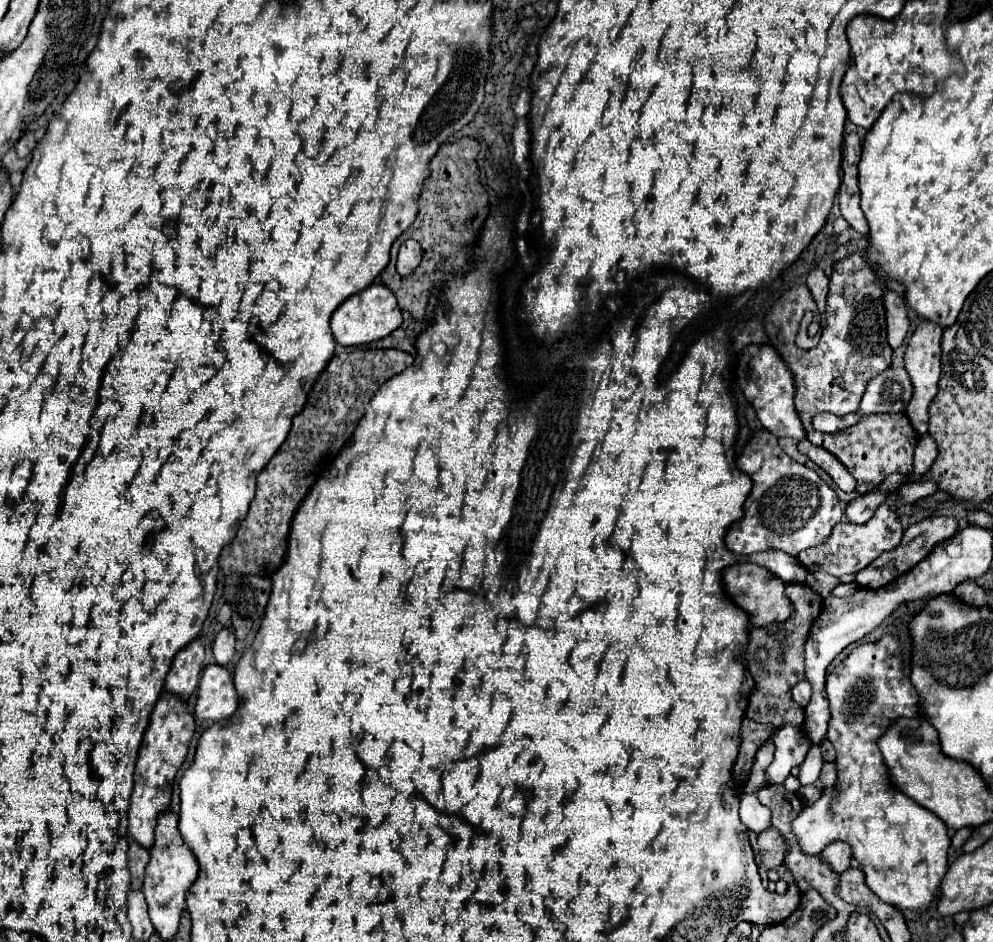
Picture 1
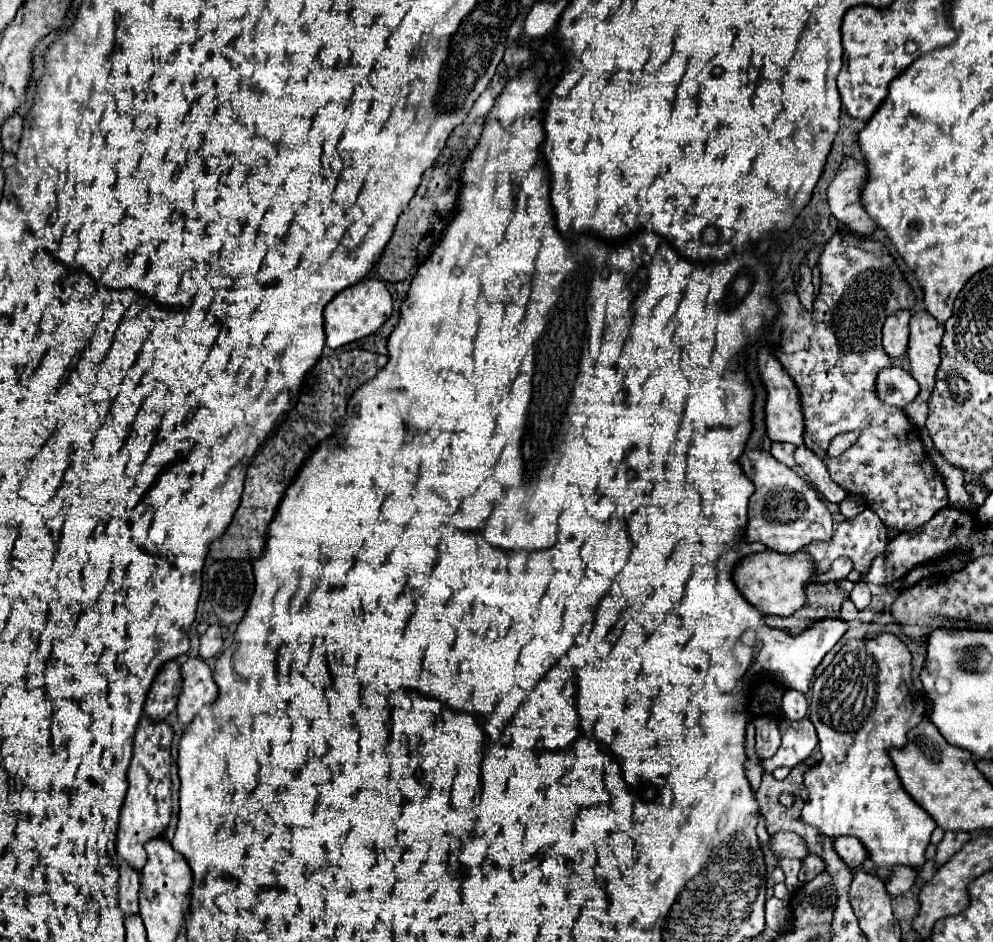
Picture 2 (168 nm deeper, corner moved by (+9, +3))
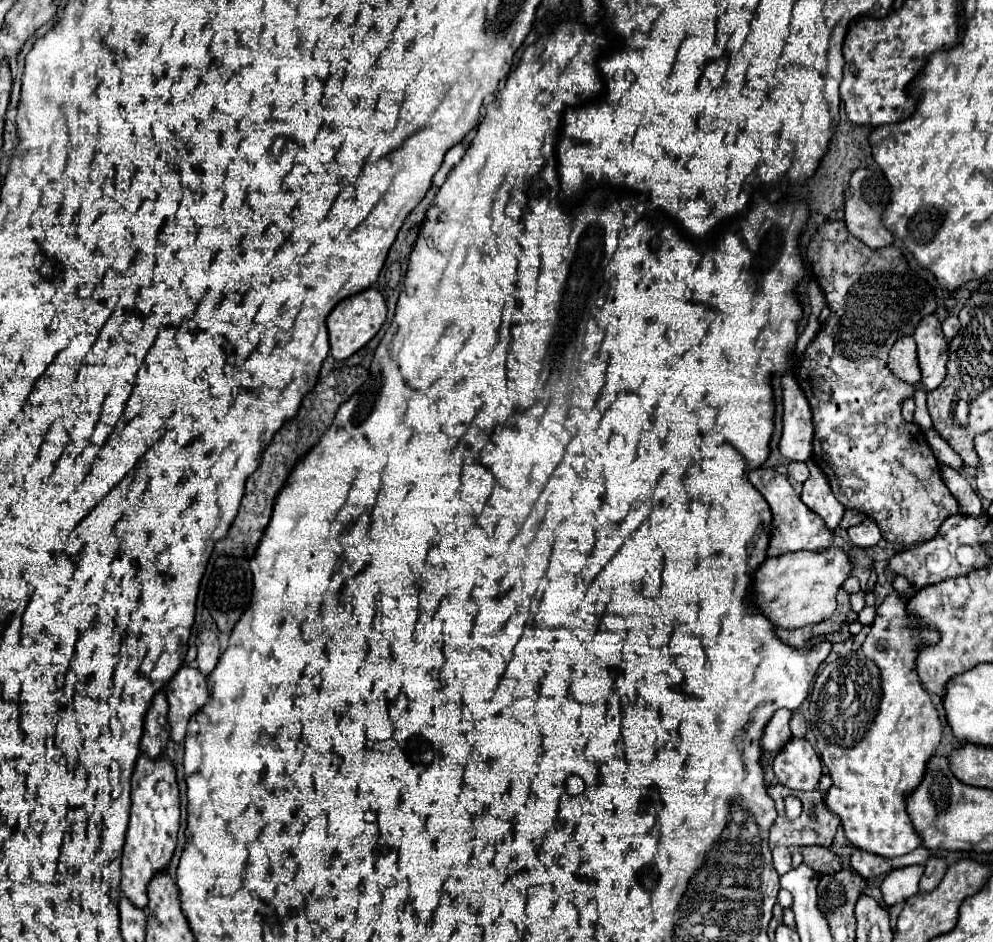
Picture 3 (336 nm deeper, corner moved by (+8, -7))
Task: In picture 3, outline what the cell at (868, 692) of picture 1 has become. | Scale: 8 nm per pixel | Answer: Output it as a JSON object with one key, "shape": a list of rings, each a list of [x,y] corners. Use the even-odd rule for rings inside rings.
{"shape":[[[915,586],[907,594],[893,590],[877,606],[877,618],[863,648],[849,658],[839,658],[827,664],[815,678],[809,702],[809,724],[817,740],[815,746],[833,778],[833,786],[825,796],[825,804],[841,818],[847,840],[851,840],[857,848],[883,858],[903,856],[921,846],[921,838],[913,830],[905,808],[905,796],[909,794],[909,788],[917,788],[921,784],[925,766],[935,754],[943,732],[939,712],[921,686],[915,668],[919,648],[923,644],[935,644],[939,640],[939,632],[929,626],[921,626],[917,632],[913,630],[913,614],[907,610],[907,602],[915,592]]]}

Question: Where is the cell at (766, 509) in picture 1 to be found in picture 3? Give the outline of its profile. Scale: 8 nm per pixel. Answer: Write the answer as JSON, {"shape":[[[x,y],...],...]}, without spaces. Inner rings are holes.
{"shape":[[[759,468],[759,470],[749,472],[749,480],[769,502],[771,512],[773,512],[773,522],[777,524],[773,530],[773,540],[769,544],[769,556],[781,556],[785,552],[799,552],[799,550],[821,552],[833,546],[833,532],[825,526],[825,522],[813,510],[809,510],[801,502],[799,494],[793,490],[793,486],[787,482],[783,474],[779,474],[777,470]]]}

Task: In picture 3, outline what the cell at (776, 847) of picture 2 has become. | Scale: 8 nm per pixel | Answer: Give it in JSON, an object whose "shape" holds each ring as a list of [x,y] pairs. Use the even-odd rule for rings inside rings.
{"shape":[[[805,846],[801,848],[803,862],[815,868],[819,874],[833,874],[841,870],[841,858],[831,850],[823,846]]]}

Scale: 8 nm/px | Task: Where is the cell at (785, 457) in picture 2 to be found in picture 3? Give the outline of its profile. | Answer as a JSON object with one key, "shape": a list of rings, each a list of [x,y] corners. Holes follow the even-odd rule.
{"shape":[[[791,462],[787,470],[789,470],[789,476],[795,478],[797,482],[805,482],[809,478],[809,468],[805,462]]]}

